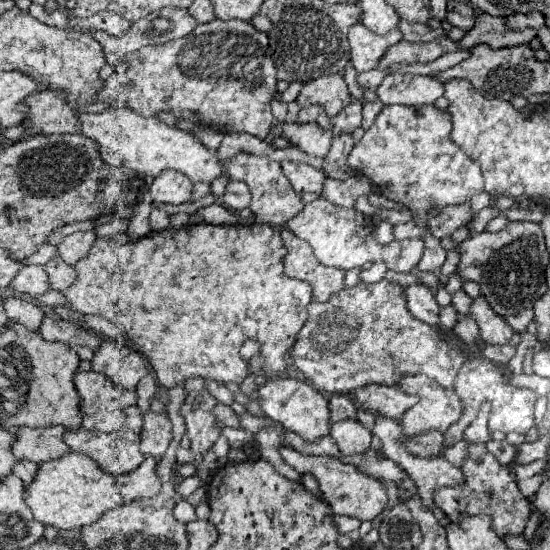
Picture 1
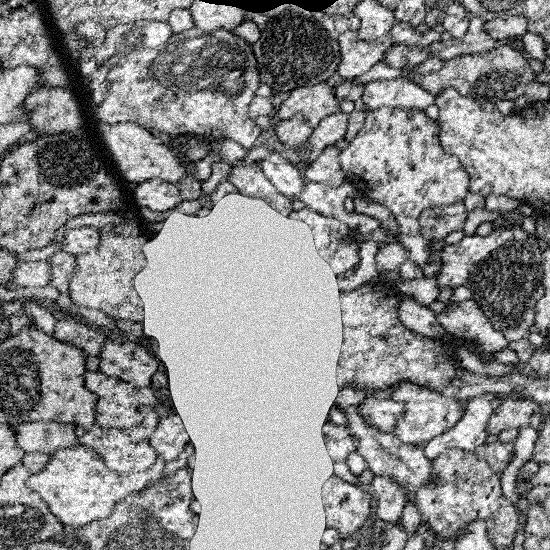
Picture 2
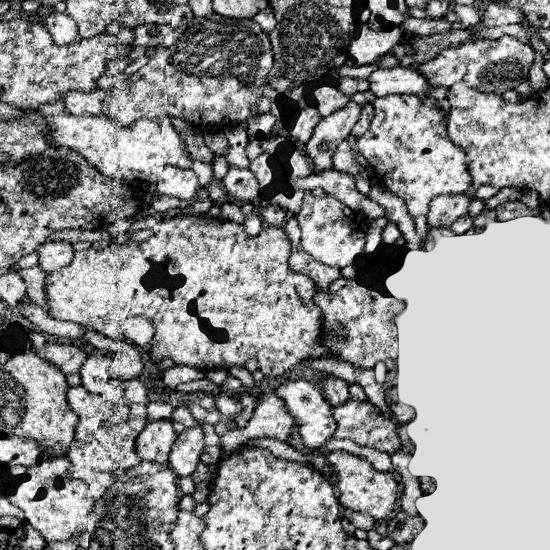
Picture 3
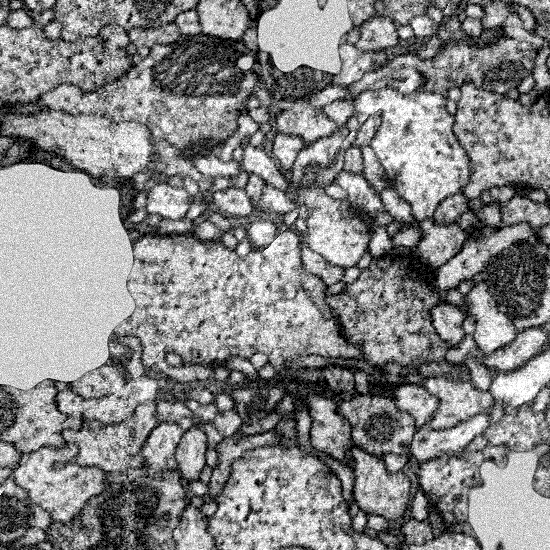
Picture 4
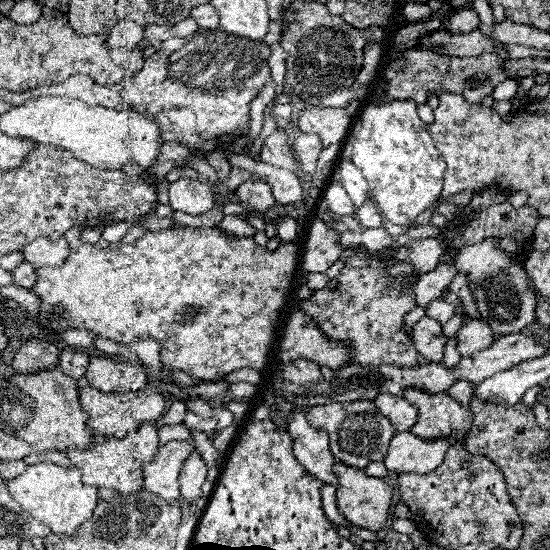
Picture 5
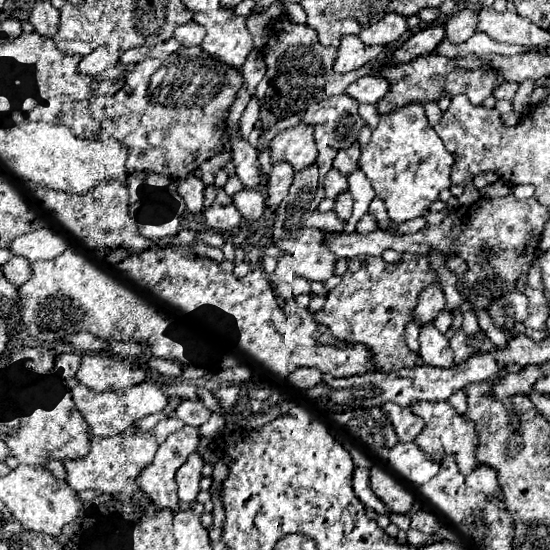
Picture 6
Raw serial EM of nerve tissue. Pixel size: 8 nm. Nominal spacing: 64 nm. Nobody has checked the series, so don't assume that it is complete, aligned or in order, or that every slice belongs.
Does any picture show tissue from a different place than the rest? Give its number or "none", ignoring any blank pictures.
none

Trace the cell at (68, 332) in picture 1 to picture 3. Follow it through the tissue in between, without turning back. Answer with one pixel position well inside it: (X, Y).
(70, 358)

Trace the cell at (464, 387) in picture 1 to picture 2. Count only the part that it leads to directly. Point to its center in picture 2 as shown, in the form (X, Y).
(517, 412)

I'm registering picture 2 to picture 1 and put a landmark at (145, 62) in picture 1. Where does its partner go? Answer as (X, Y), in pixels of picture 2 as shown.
(121, 71)

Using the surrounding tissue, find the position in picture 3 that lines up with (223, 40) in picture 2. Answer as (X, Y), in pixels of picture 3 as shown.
(243, 24)

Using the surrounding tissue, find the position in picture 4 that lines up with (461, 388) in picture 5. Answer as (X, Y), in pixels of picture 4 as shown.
(482, 382)

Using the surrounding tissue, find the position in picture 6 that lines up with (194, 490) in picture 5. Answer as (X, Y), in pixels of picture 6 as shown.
(193, 484)

